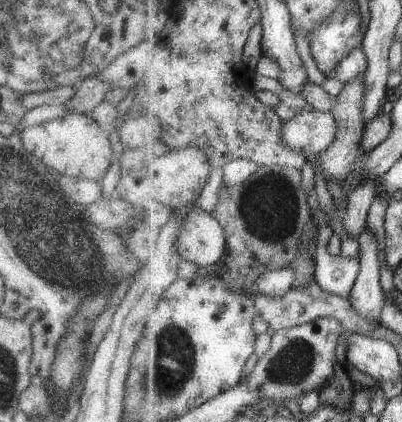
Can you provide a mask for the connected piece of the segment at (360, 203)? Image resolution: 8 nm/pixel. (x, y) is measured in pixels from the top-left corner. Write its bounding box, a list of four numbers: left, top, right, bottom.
[343,178,376,239]

